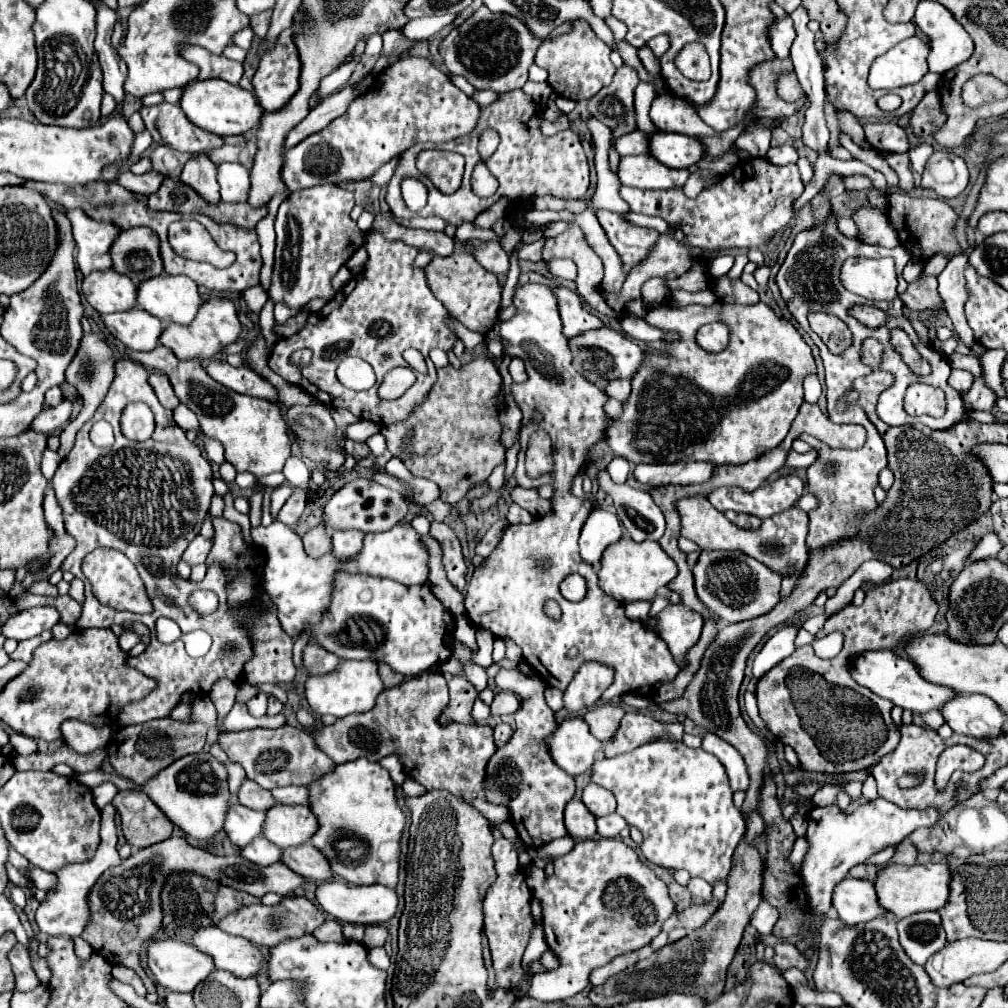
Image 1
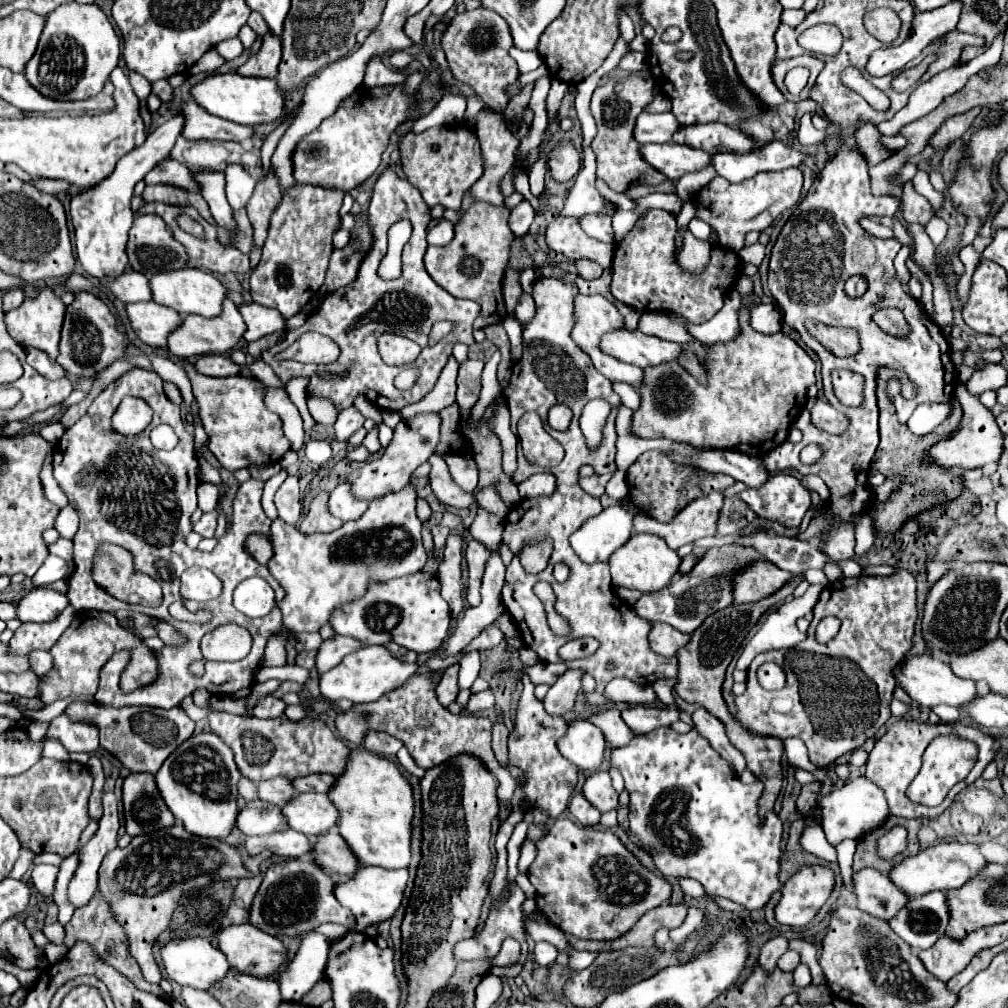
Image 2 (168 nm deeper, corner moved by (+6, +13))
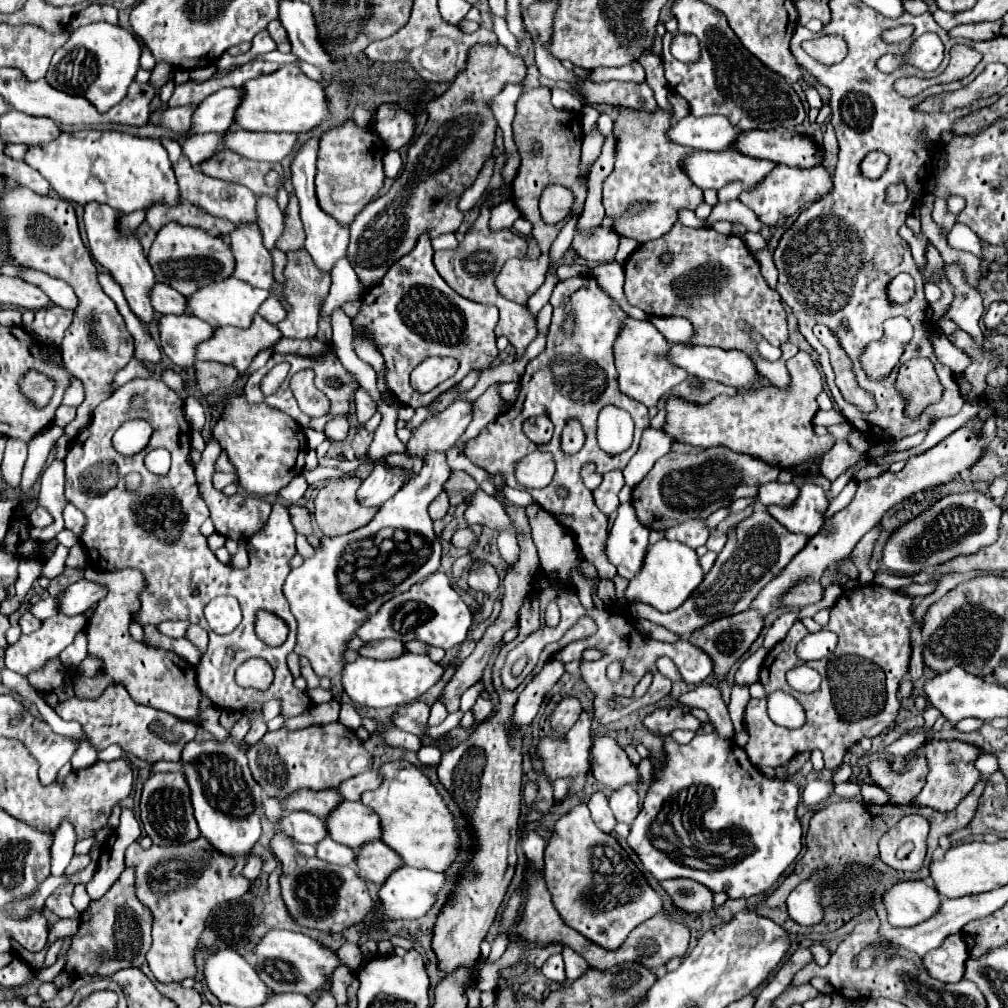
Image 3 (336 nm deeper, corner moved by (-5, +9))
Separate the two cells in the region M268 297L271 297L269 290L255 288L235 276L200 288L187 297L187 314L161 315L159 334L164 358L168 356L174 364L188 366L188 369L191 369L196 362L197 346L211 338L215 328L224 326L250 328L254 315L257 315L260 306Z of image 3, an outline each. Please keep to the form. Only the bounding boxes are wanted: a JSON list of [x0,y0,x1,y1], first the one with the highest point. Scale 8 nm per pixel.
[[187,276,271,329],[159,315,215,369]]

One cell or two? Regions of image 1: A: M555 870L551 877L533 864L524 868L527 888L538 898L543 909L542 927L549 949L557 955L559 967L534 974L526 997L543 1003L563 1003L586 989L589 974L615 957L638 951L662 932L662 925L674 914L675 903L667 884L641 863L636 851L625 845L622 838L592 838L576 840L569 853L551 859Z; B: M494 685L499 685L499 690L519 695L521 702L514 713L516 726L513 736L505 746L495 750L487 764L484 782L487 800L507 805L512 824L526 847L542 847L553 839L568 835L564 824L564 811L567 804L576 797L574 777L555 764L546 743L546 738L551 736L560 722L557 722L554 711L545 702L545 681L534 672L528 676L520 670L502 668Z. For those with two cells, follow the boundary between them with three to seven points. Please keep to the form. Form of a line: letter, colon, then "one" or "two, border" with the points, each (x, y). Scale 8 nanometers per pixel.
A: one
B: one

